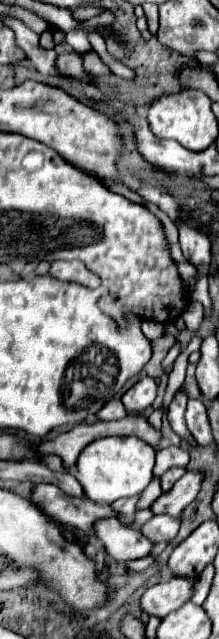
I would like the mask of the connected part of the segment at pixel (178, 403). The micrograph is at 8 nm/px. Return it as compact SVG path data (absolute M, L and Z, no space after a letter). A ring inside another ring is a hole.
M177 394L177 396L173 398L173 402L169 404L169 408L167 408L167 418L169 418L171 428L173 428L189 446L197 446L197 440L193 438L193 434L189 432L189 428L187 428L187 424L185 424L185 406L187 406L187 396Z

